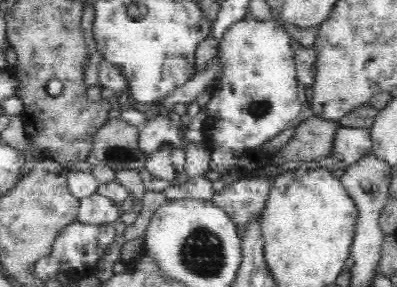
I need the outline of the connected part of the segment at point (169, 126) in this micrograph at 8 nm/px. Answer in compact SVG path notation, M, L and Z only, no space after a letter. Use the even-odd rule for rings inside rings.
M166 113L140 126L138 147L146 158L161 146L176 146L184 150L184 141L180 139L179 127Z

